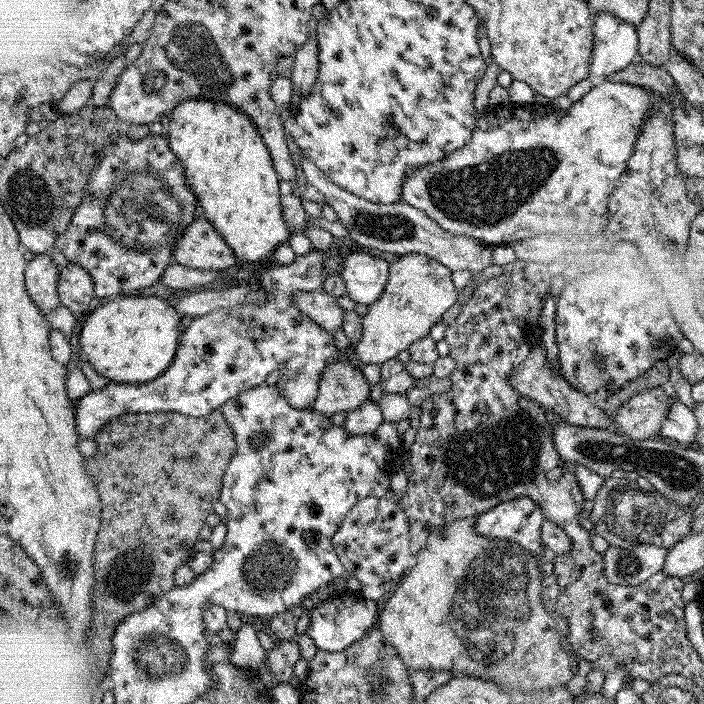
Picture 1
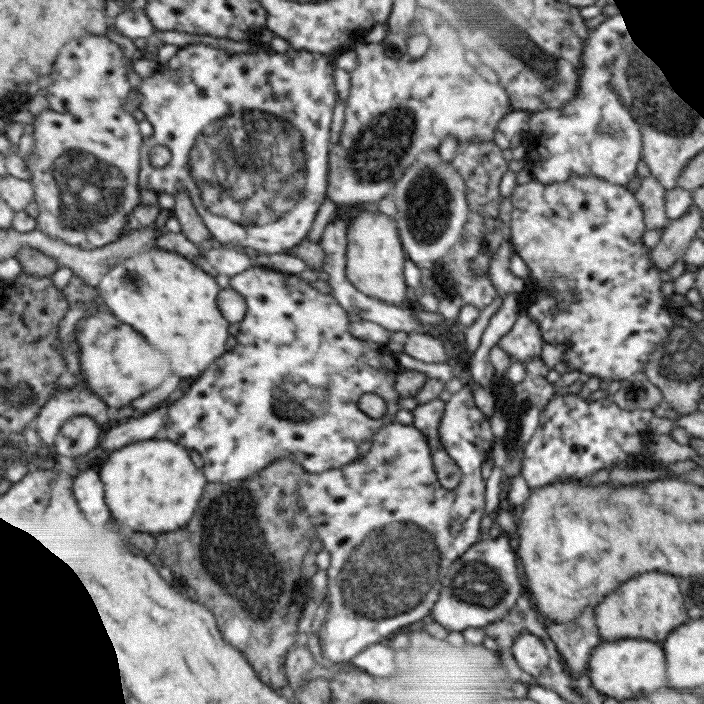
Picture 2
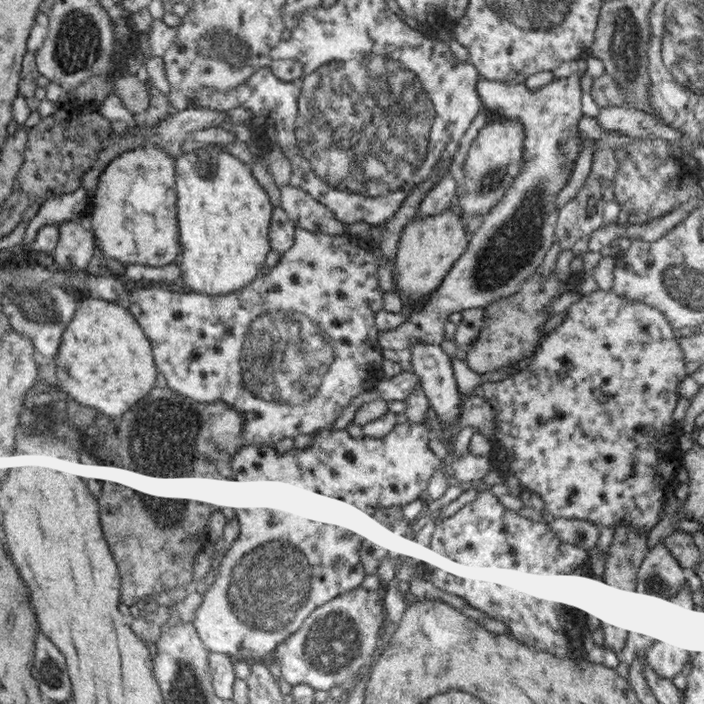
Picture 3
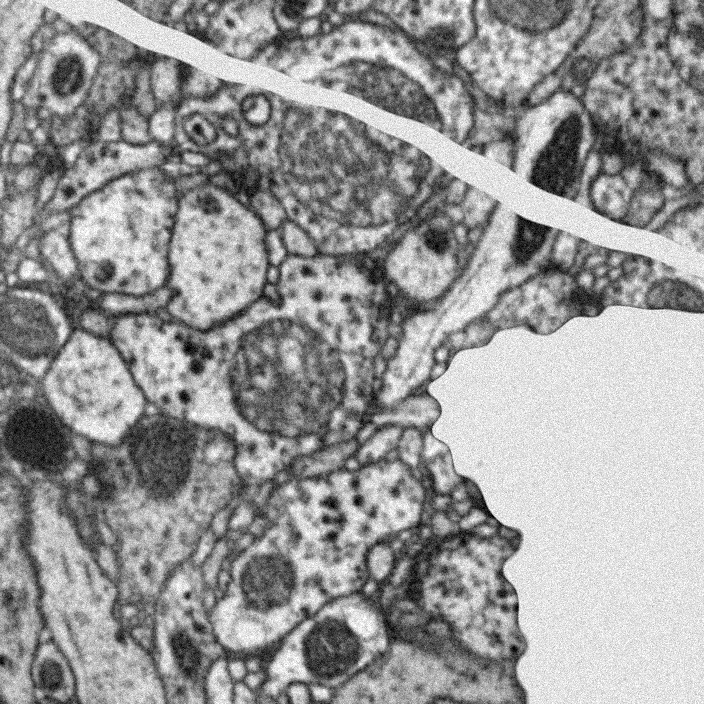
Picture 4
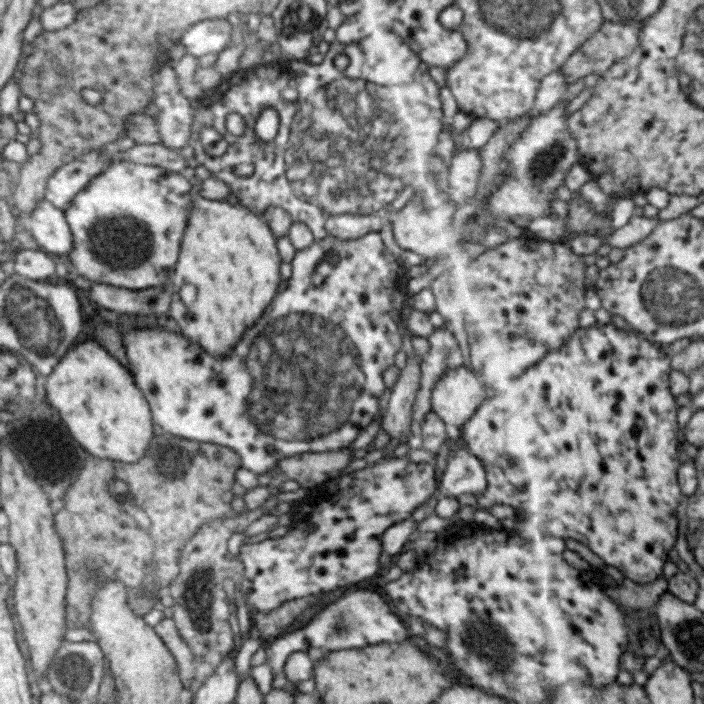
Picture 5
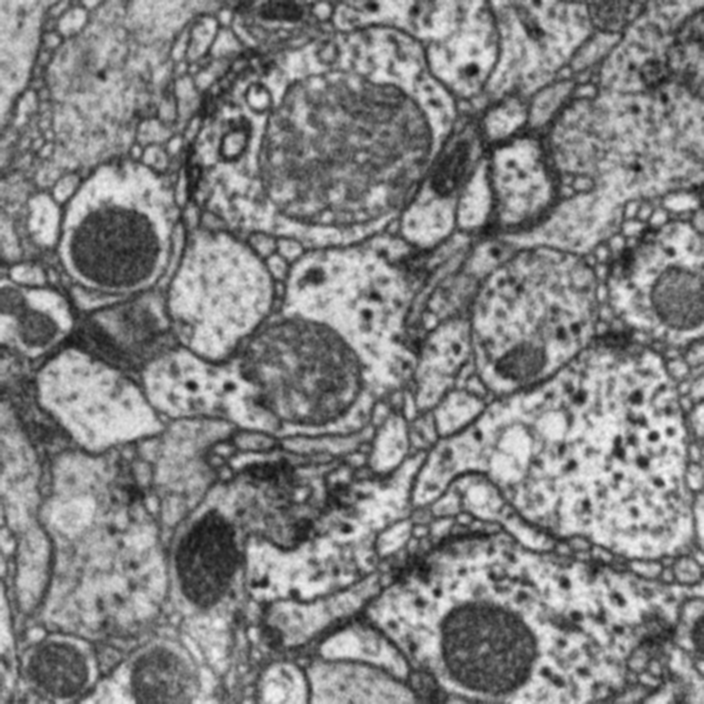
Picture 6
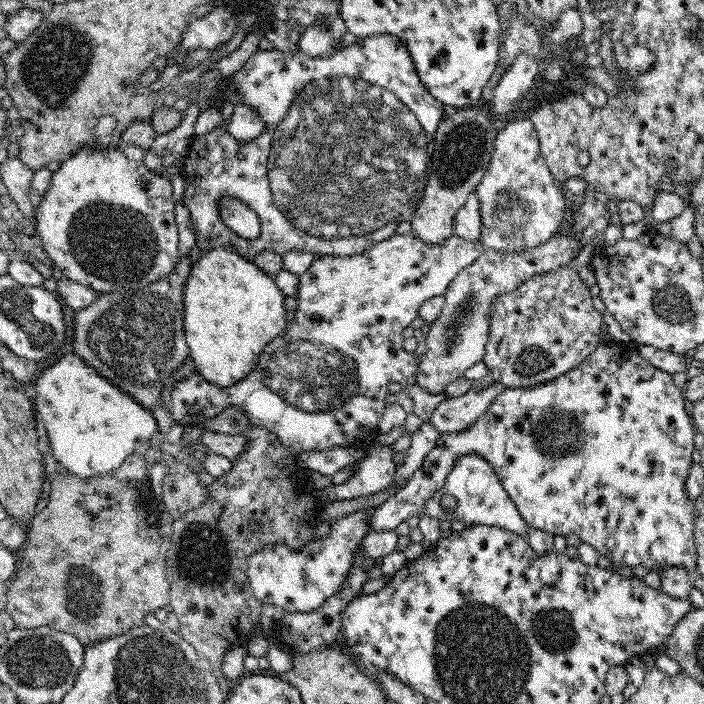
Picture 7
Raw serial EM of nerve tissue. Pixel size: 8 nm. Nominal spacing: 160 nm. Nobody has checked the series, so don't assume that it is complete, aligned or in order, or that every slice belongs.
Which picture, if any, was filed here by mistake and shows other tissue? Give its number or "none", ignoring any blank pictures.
none

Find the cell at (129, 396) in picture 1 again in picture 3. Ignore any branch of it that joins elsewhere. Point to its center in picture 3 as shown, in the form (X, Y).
(291, 353)

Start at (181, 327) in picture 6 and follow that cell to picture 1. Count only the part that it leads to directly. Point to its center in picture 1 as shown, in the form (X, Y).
(226, 161)

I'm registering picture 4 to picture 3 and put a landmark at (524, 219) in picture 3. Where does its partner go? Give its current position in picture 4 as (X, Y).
(516, 244)

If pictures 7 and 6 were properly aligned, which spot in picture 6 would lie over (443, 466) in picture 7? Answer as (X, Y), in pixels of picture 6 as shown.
(445, 474)

